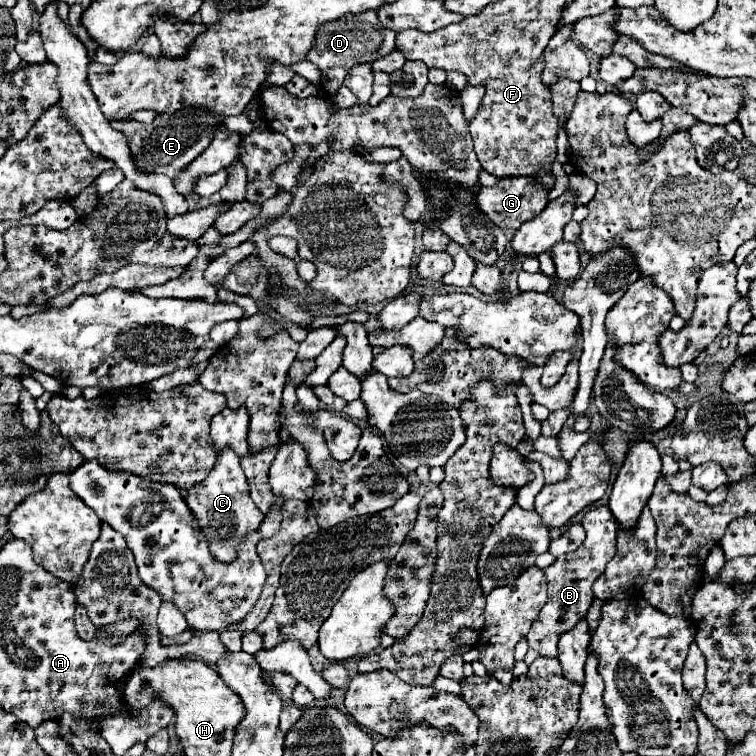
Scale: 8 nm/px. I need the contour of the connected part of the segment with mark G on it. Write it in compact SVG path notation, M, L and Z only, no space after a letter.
M503 178L497 186L479 188L477 204L481 212L499 228L517 230L525 220L537 216L549 202L547 192L533 188L531 178Z

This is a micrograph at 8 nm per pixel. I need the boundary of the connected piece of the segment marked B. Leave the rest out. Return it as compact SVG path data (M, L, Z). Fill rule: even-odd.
M597 506L591 508L585 518L583 518L583 528L587 530L587 538L581 544L579 550L557 557L551 566L545 569L547 579L548 595L547 604L543 606L543 612L537 616L533 622L527 642L533 650L537 650L541 656L557 656L557 642L563 632L573 628L577 620L581 620L591 602L593 602L593 592L591 586L597 580L597 574L601 574L607 566L609 560L615 556L615 534L617 534L617 522L609 510L609 506Z

